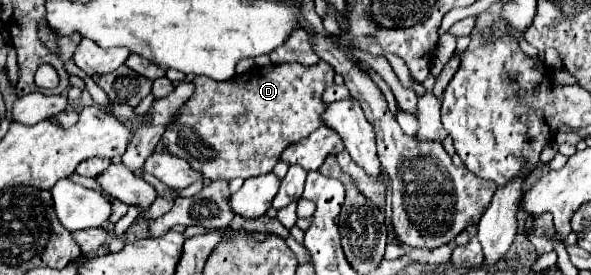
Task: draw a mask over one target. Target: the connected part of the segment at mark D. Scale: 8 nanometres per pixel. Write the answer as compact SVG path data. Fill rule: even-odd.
M319 61L313 67L301 67L301 63L283 63L283 65L267 65L253 67L249 73L235 75L227 81L213 81L205 77L195 77L191 83L195 85L189 103L177 111L177 119L169 123L163 135L163 147L189 161L189 165L203 173L205 179L249 179L255 175L263 175L273 171L277 161L281 159L281 151L289 147L289 143L297 143L305 135L311 135L317 127L323 125L321 115L329 107L323 101L323 91L331 85L331 75L335 75L333 67L325 61Z

